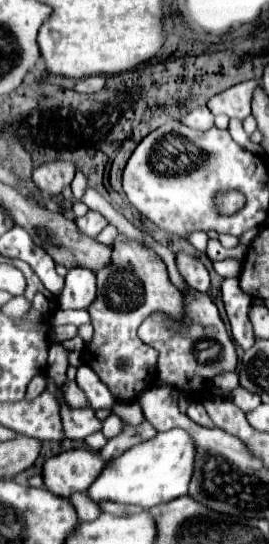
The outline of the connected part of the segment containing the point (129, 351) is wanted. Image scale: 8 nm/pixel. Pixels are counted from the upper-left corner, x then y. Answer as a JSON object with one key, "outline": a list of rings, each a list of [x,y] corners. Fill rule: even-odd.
{"outline":[[[117,235],[115,243],[113,243],[111,263],[105,269],[97,271],[97,299],[87,309],[91,313],[91,319],[93,319],[95,335],[93,335],[91,345],[87,345],[83,349],[85,363],[99,375],[99,379],[109,387],[109,391],[113,393],[113,397],[117,401],[133,401],[141,395],[141,391],[145,391],[145,387],[153,387],[157,383],[157,357],[159,357],[159,353],[153,347],[145,345],[137,337],[139,325],[153,311],[163,311],[171,319],[181,319],[183,309],[185,309],[185,299],[183,299],[181,291],[169,281],[165,263],[145,245],[141,245],[137,241],[129,241],[125,235]]]}

